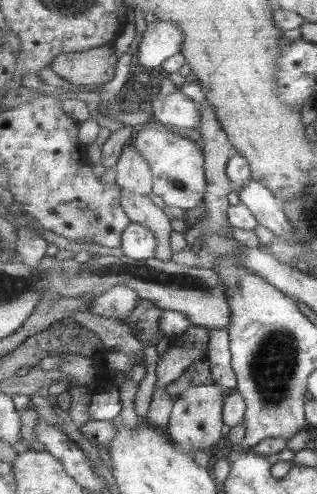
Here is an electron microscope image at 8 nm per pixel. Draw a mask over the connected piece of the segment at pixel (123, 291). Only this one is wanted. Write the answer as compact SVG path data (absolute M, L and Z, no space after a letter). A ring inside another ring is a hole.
M122 284L114 288L106 294L98 296L90 307L90 312L100 314L106 317L119 317L125 318L128 316L138 305L140 301L136 288Z

